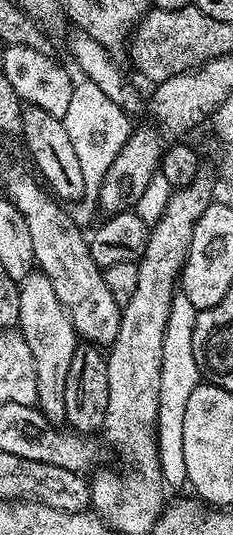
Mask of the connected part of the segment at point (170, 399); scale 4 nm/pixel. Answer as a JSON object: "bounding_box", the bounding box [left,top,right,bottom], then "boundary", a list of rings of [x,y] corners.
{"bounding_box":[158,293,200,486],"boundary":[[[181,293],[175,294],[174,303],[168,313],[168,325],[164,329],[162,376],[160,377],[160,405],[158,406],[158,452],[160,469],[165,486],[187,486],[184,469],[184,405],[188,396],[200,382],[200,372],[196,365],[196,353],[192,353],[192,333],[196,325],[197,309]]]}

